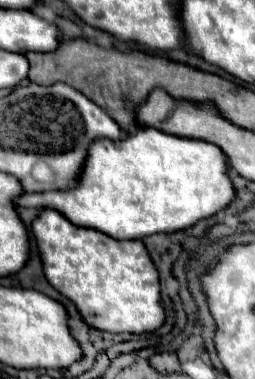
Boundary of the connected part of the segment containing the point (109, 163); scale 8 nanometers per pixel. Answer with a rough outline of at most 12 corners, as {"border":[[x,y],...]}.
{"border":[[138,128],[88,152],[76,192],[22,194],[118,240],[236,200],[226,154]]}

